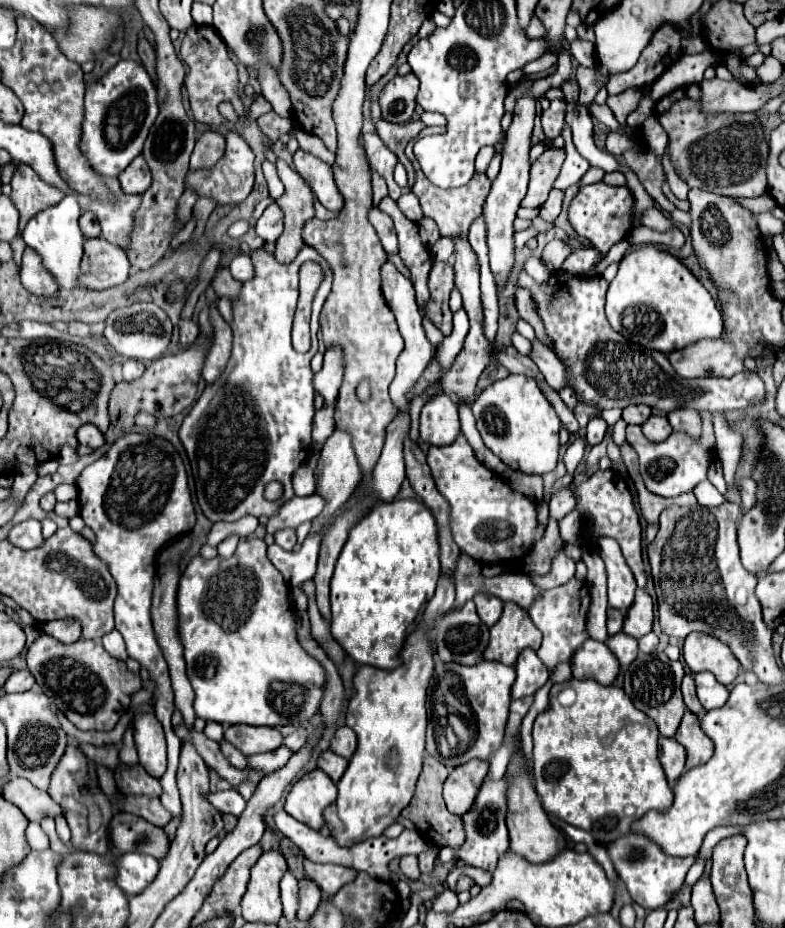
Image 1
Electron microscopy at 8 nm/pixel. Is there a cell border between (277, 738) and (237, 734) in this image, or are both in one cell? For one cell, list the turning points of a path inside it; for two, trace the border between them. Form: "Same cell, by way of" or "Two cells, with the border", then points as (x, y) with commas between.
Same cell, by way of (257, 737)

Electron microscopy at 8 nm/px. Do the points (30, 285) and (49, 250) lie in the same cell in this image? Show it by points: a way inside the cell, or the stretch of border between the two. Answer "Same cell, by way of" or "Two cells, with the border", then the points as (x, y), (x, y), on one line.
Two cells, with the border (27, 246), (35, 249), (43, 258), (43, 265), (55, 276), (59, 289)

